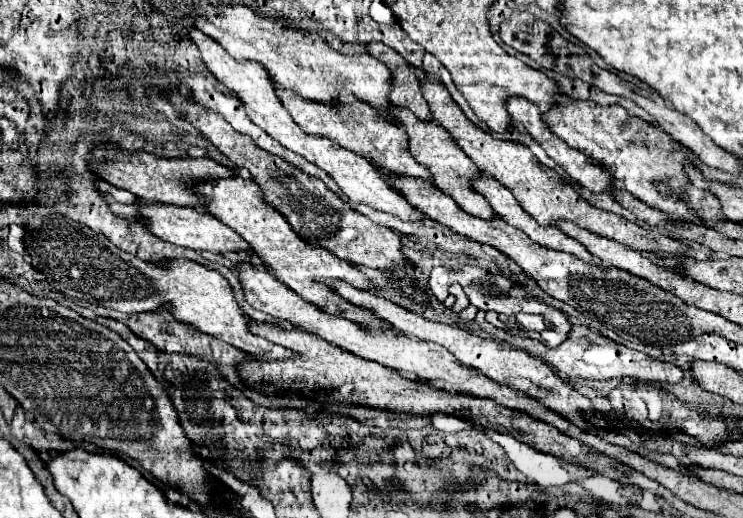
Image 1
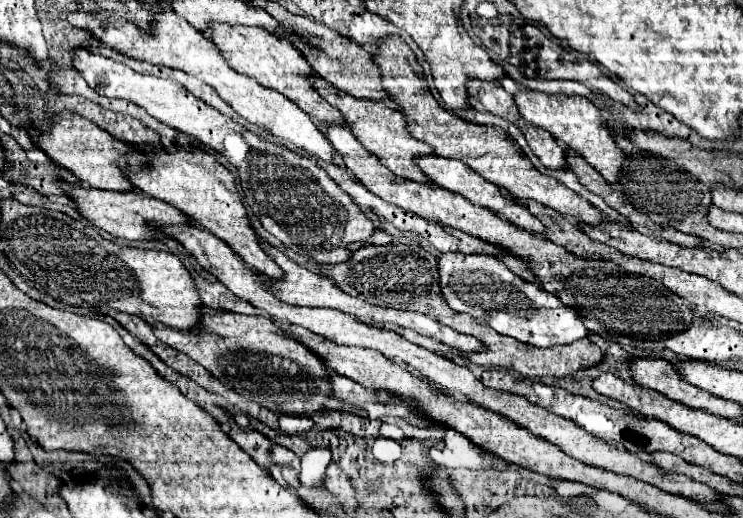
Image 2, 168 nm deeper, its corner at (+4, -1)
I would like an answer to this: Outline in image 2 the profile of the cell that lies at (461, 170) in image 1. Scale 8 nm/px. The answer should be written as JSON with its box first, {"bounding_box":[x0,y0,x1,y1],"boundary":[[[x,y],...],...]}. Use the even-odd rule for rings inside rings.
{"bounding_box":[312,78,432,182],"boundary":[[[314,78],[312,80],[312,88],[332,106],[336,106],[342,114],[342,118],[346,120],[346,124],[350,124],[352,128],[352,134],[360,140],[360,144],[364,146],[364,150],[368,150],[370,154],[378,156],[380,164],[386,166],[388,170],[392,170],[396,176],[402,176],[402,178],[408,178],[408,180],[414,180],[414,182],[430,182],[426,178],[426,174],[414,166],[414,158],[418,156],[424,156],[424,154],[432,154],[432,148],[416,138],[412,138],[408,132],[406,132],[406,120],[404,120],[404,114],[394,110],[388,102],[380,100],[380,102],[368,102],[368,100],[360,100],[360,98],[354,98],[342,90],[338,90],[336,86],[332,86],[330,82],[324,82],[322,78]]]}

